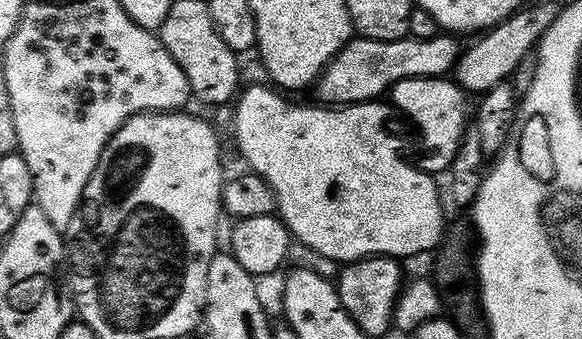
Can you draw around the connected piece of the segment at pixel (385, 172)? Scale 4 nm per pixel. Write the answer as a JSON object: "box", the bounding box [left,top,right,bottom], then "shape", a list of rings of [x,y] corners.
{"box":[234,86,446,265],"shape":[[[268,86],[269,88],[246,87],[239,92],[238,98],[234,103],[234,108],[236,107],[236,143],[240,146],[241,157],[252,166],[249,168],[255,174],[261,175],[264,182],[271,187],[275,210],[278,212],[279,218],[283,219],[285,227],[288,228],[291,238],[295,242],[297,239],[298,242],[305,243],[306,246],[312,247],[314,254],[321,255],[324,259],[333,259],[336,265],[355,263],[357,259],[369,259],[372,255],[387,255],[389,257],[420,255],[423,251],[430,250],[429,252],[431,252],[439,244],[446,230],[446,218],[444,219],[444,211],[440,208],[440,195],[436,192],[436,183],[432,180],[435,178],[427,170],[421,169],[419,166],[417,166],[418,168],[411,167],[400,156],[400,151],[396,148],[395,137],[384,128],[388,123],[388,111],[390,112],[387,102],[373,101],[371,103],[354,103],[351,105],[299,107],[298,104],[291,103],[288,99],[283,99],[280,96],[283,94],[271,86]]]}

